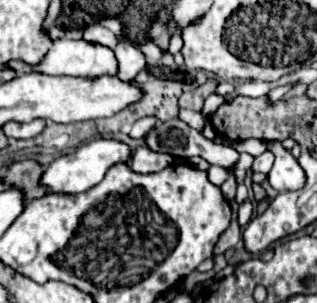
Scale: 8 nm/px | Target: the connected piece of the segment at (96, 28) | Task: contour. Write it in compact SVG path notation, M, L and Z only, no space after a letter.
M100 23L86 27L86 29L84 29L84 39L86 39L88 43L106 45L106 47L110 47L110 49L114 49L114 47L116 47L116 43L118 43L116 35L114 35L112 31L108 31L106 27L102 27Z

